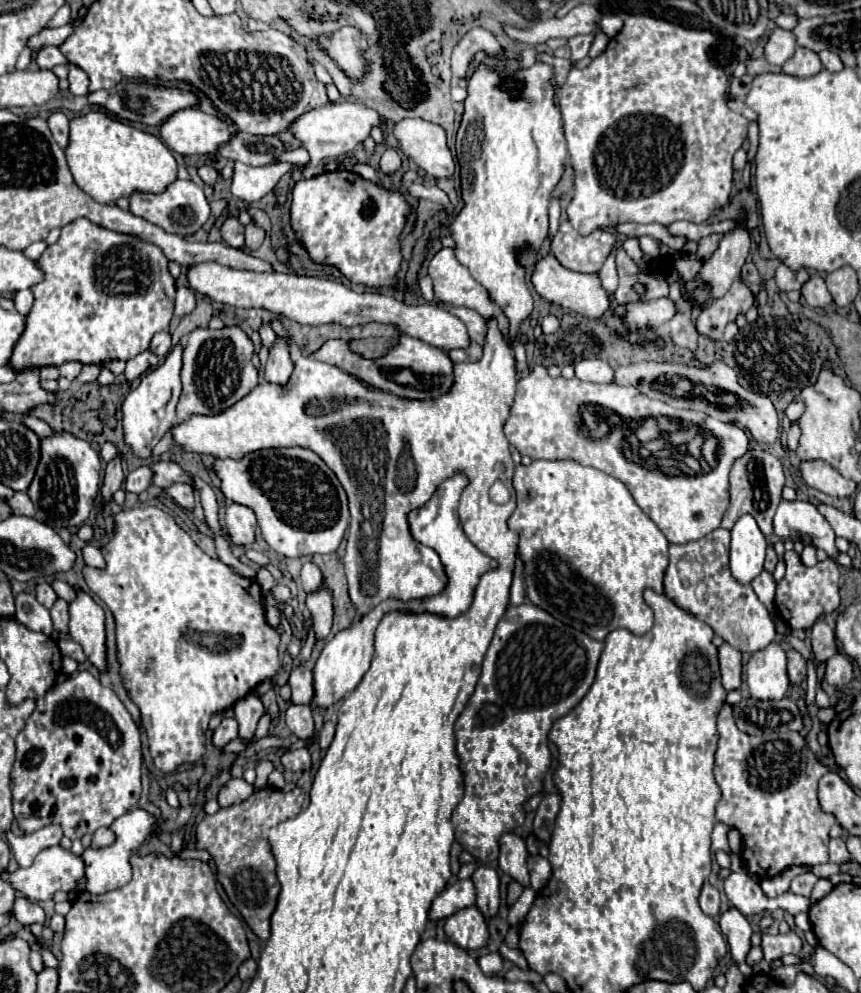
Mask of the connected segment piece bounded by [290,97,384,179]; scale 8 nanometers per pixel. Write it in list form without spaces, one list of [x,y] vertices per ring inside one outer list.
[[[340,97],[336,103],[329,102],[324,107],[318,107],[318,109],[312,109],[312,111],[304,113],[290,127],[290,131],[302,141],[304,149],[310,153],[310,163],[306,165],[302,172],[303,177],[309,179],[321,174],[323,172],[322,159],[328,159],[328,157],[342,159],[342,157],[346,157],[364,139],[370,137],[372,127],[380,127],[382,123],[384,123],[384,119],[376,109],[355,103],[350,97]]]

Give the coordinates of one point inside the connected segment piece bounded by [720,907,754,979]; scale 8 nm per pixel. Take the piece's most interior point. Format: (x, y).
(736, 929)

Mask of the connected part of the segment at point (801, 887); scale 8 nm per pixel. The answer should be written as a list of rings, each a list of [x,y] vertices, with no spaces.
[[[802,873],[802,875],[798,875],[798,877],[792,879],[788,891],[790,891],[790,893],[804,895],[804,897],[810,897],[810,891],[812,891],[812,887],[814,887],[816,881],[818,881],[816,875],[812,875],[812,873]]]

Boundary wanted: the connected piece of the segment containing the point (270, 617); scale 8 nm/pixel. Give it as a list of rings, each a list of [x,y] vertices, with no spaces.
[[[266,607],[264,611],[264,617],[266,617],[266,623],[272,627],[272,629],[278,629],[278,625],[282,623],[282,613],[276,609],[276,607]]]

